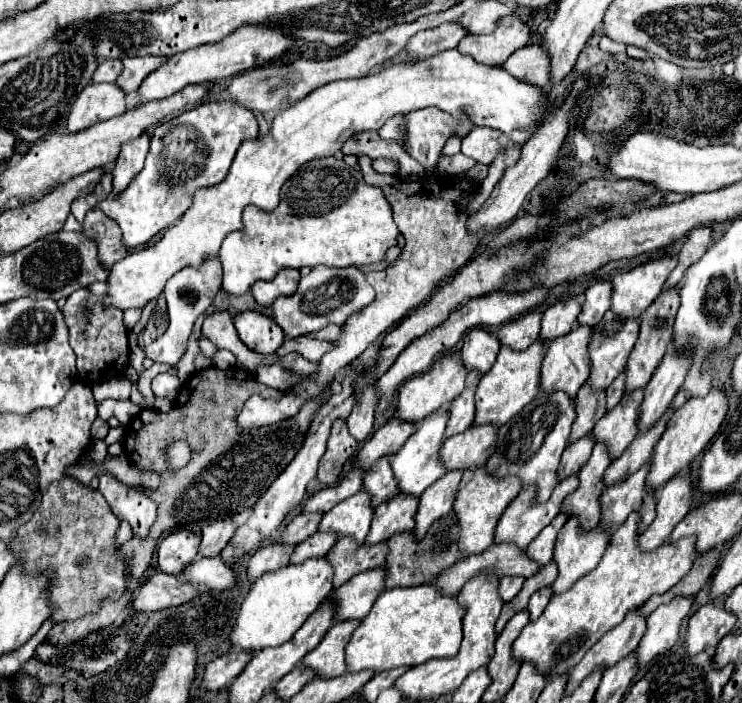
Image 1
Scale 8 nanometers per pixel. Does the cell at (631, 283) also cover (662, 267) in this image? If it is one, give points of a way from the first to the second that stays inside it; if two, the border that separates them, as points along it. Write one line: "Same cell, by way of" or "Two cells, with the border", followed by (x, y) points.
Same cell, by way of (642, 283), (650, 271)

